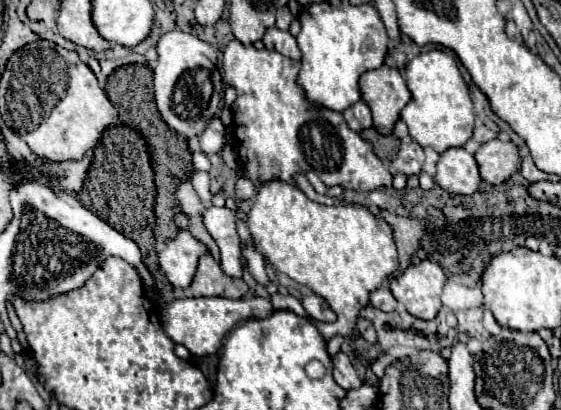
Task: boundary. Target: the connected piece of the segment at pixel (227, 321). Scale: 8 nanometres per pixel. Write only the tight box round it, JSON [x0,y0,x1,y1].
[162,298,272,356]

